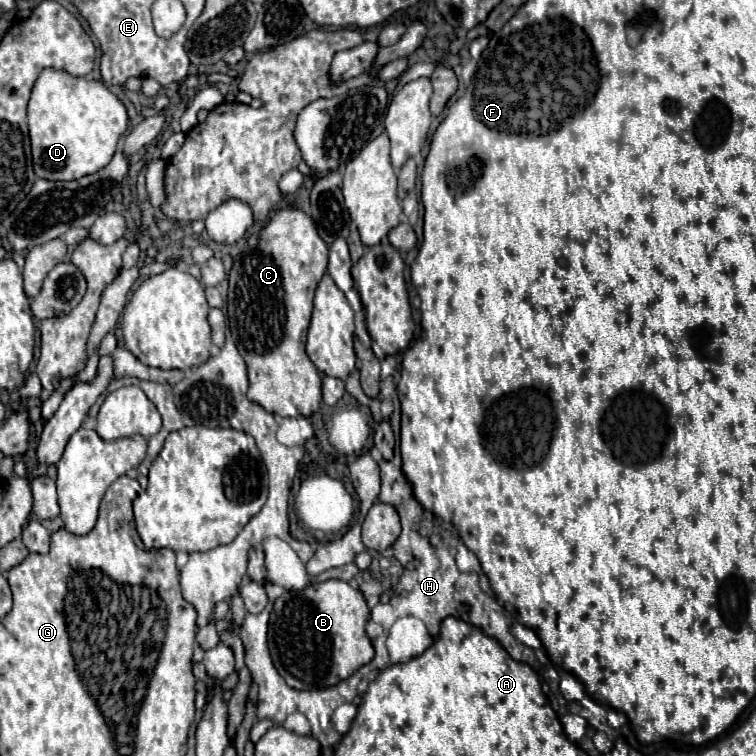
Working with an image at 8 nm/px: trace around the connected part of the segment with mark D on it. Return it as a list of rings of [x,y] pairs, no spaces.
[[[46,68],[34,82],[28,100],[28,128],[32,142],[34,172],[44,180],[76,180],[102,170],[114,156],[120,136],[128,128],[128,114],[124,104],[102,84],[88,78],[76,78],[62,70]]]

